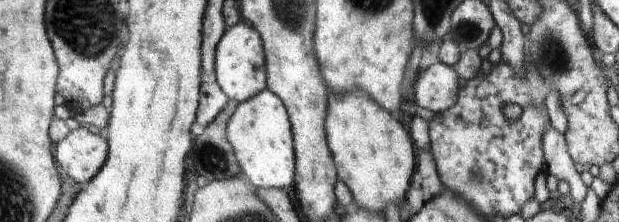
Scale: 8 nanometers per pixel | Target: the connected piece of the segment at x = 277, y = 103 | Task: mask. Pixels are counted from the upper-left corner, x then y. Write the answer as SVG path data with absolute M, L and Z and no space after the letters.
M262 90L249 101L238 103L230 118L228 136L242 174L254 187L287 190L295 178L293 126L286 104L274 91Z

